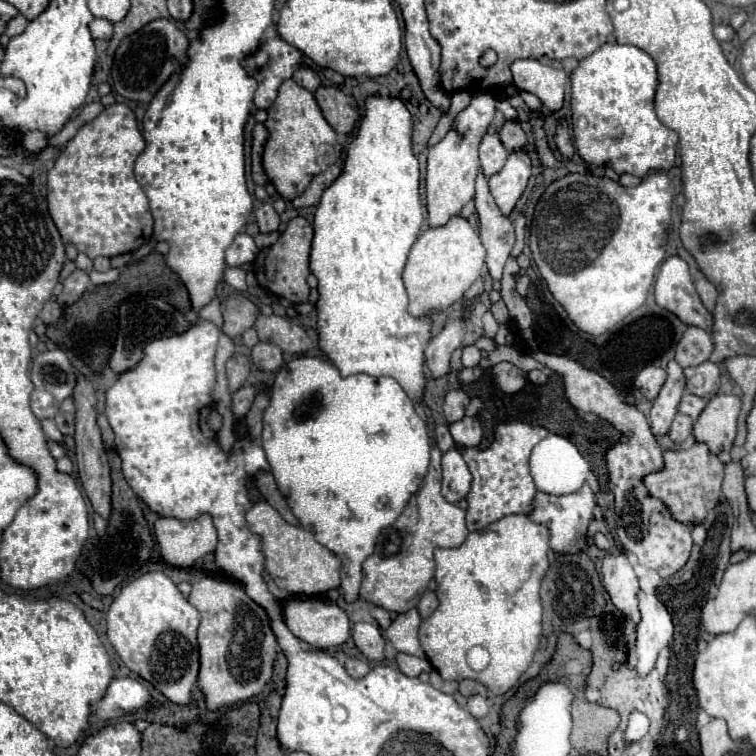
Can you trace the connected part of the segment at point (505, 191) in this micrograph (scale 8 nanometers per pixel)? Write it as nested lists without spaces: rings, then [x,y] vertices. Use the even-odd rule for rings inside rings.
[[[525,149],[511,151],[503,169],[489,177],[489,191],[505,217],[513,211],[515,203],[519,201],[521,193],[527,187],[529,177],[531,177],[531,157]]]

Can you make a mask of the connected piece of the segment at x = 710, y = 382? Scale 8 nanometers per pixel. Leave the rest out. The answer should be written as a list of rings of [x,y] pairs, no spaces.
[[[705,361],[697,367],[687,367],[683,369],[685,375],[685,391],[693,393],[697,397],[705,395],[715,395],[717,393],[717,383],[719,383],[719,367],[711,361]]]

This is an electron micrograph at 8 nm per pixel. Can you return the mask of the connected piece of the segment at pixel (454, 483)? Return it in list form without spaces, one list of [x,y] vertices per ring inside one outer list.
[[[458,448],[443,453],[441,467],[443,467],[443,497],[449,503],[459,503],[469,493],[471,473]]]

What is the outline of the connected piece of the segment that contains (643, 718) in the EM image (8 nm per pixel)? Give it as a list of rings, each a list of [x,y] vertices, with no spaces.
[[[633,711],[629,715],[629,723],[623,731],[623,743],[629,747],[629,745],[641,741],[647,735],[647,731],[649,731],[649,717],[641,711]]]

